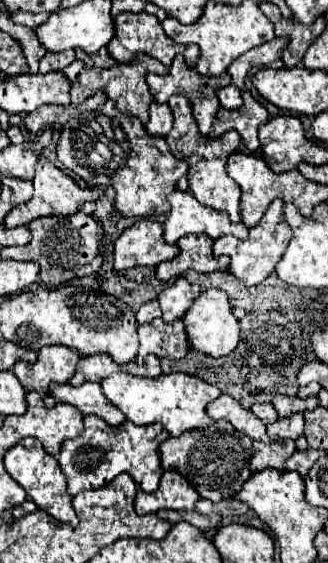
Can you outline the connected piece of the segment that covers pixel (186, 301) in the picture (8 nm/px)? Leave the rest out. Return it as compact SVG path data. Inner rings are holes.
M178 277L178 281L172 287L166 287L158 295L158 303L160 303L160 309L162 309L162 319L166 323L182 319L184 313L192 307L194 299L196 299L196 295L192 291L192 285L184 277Z

